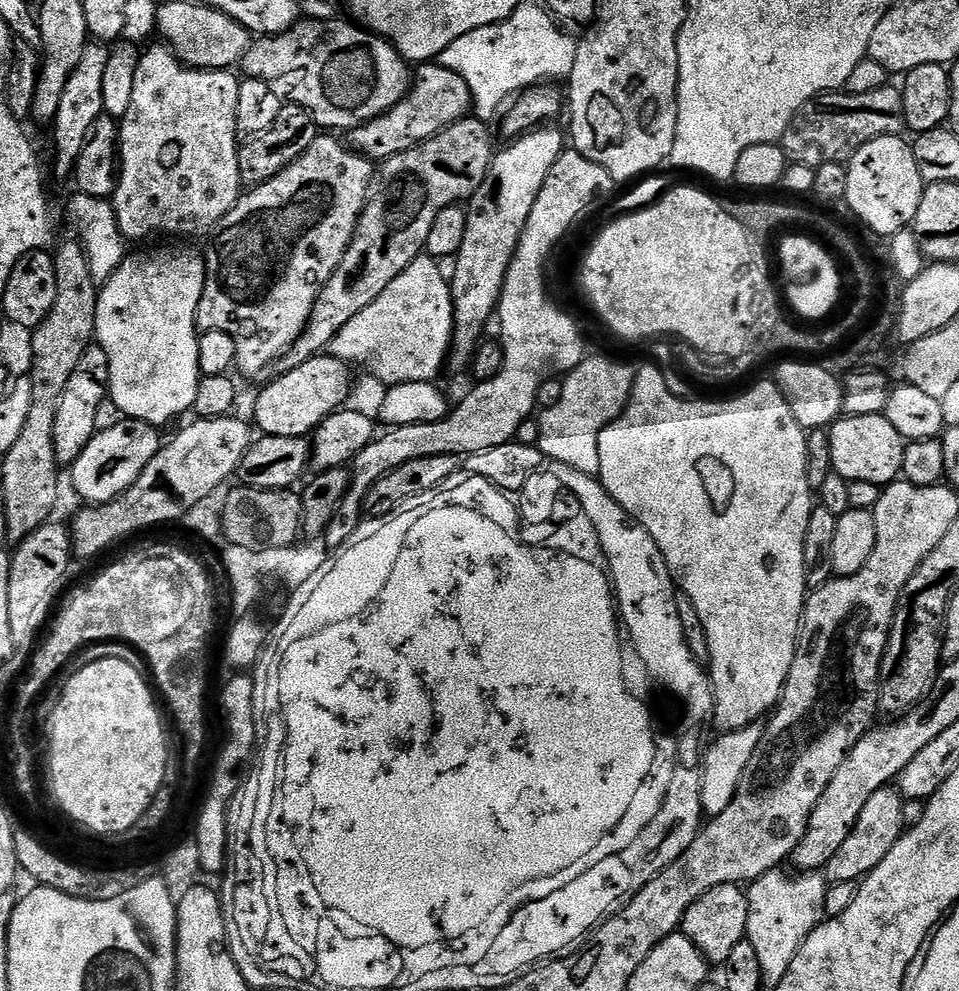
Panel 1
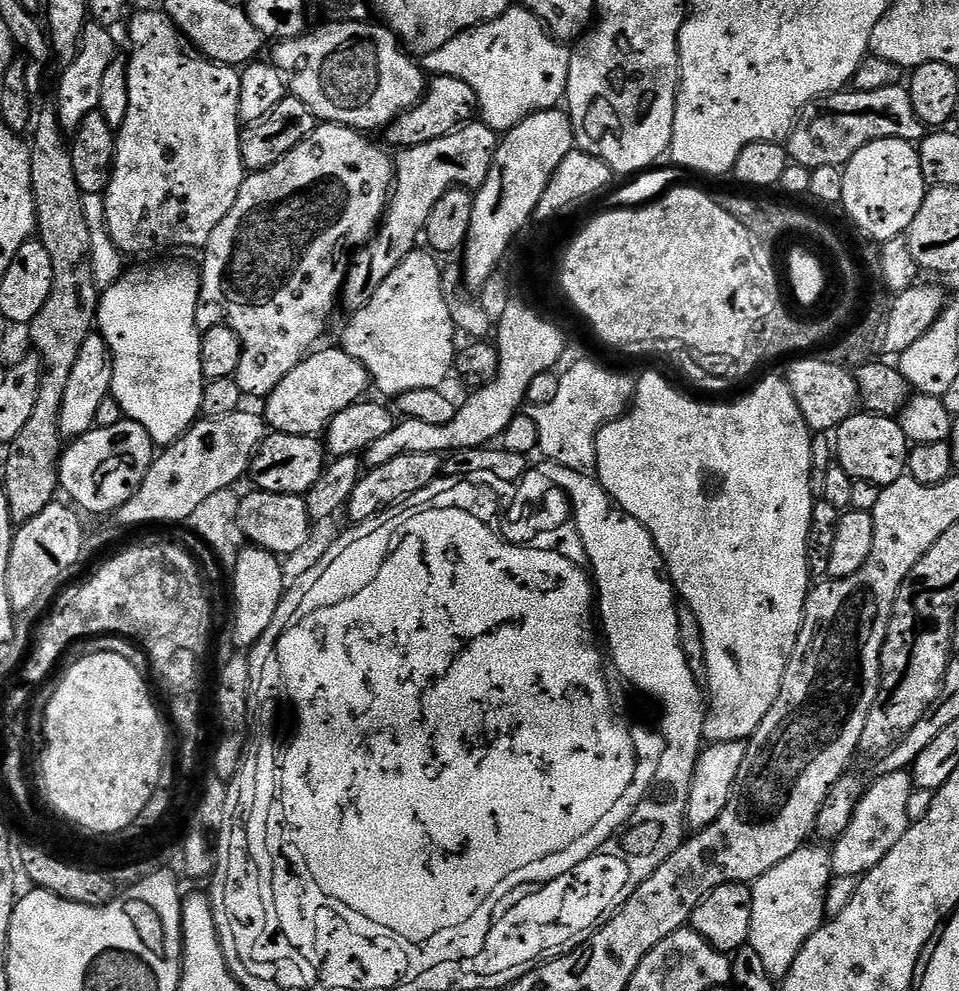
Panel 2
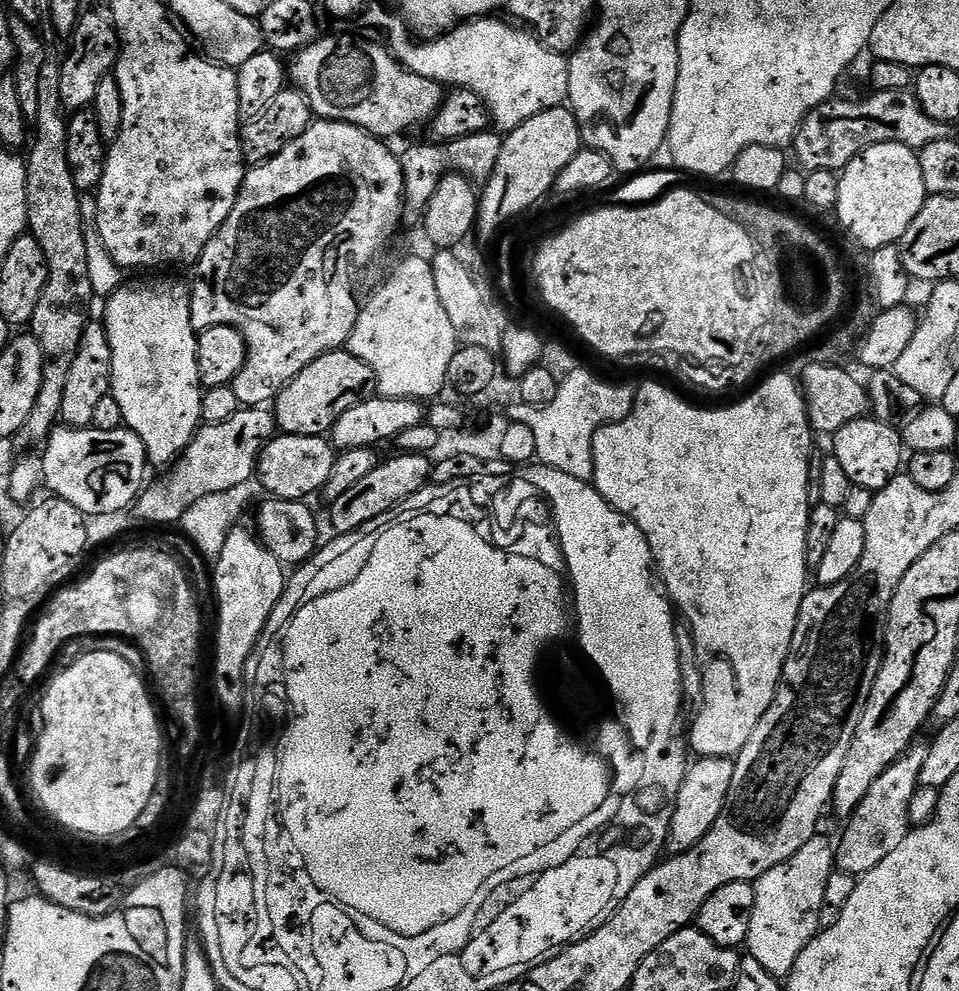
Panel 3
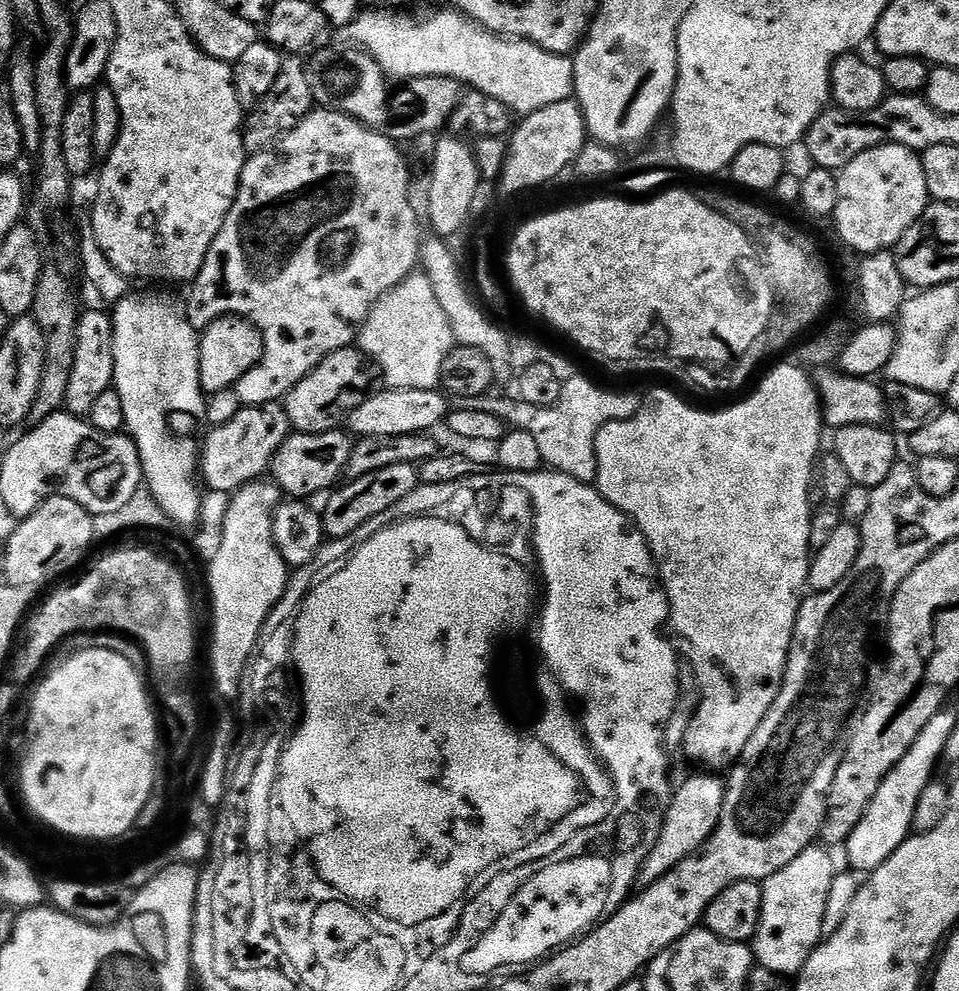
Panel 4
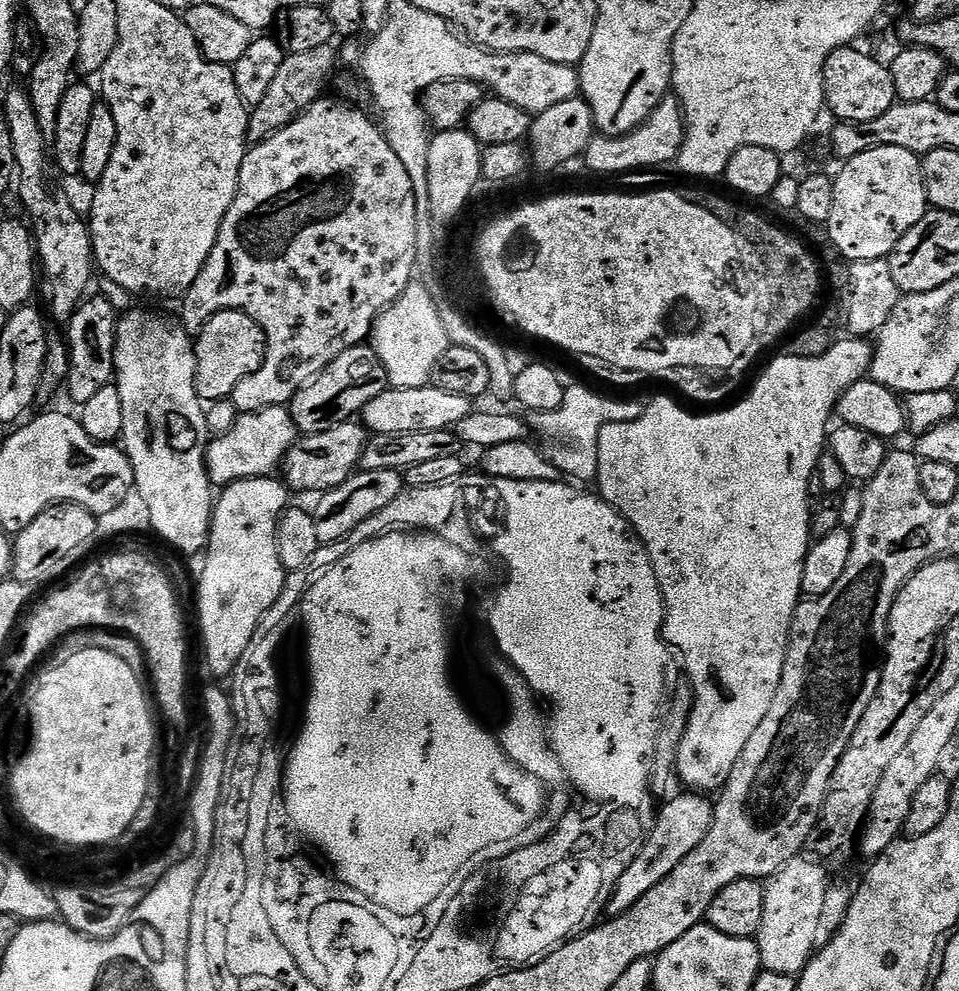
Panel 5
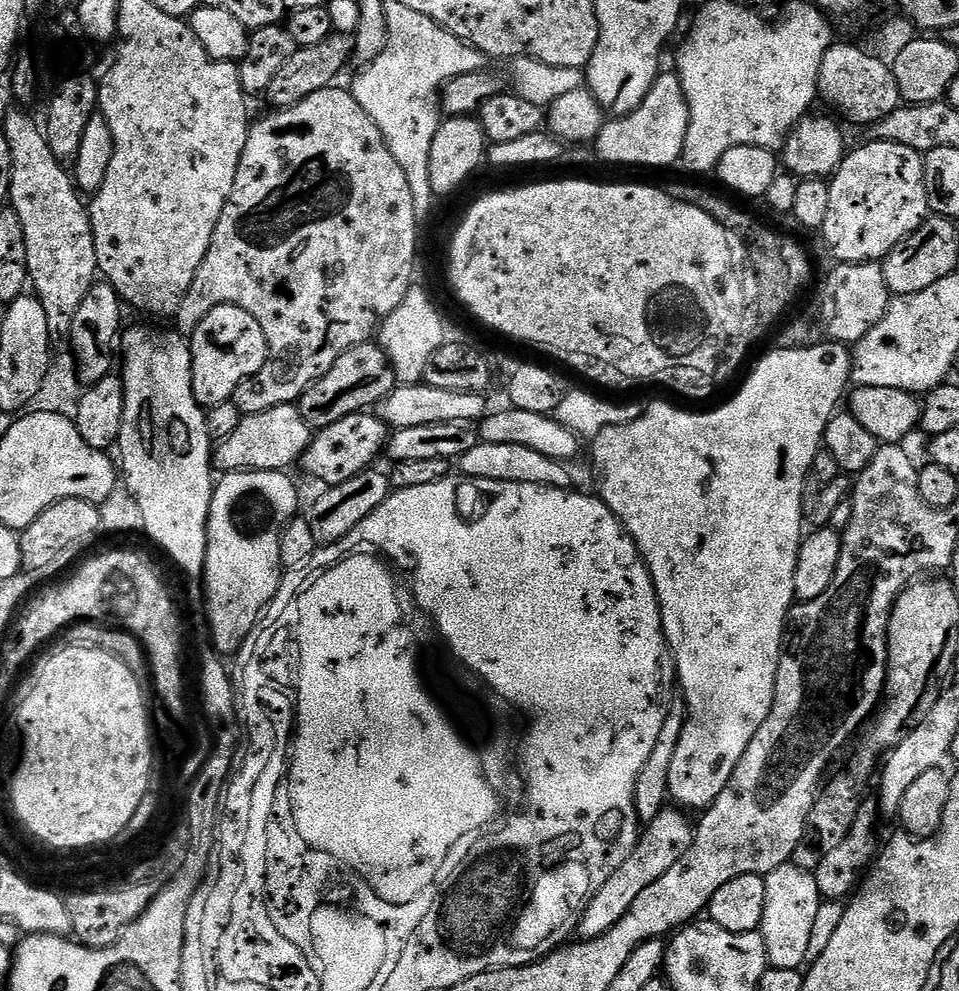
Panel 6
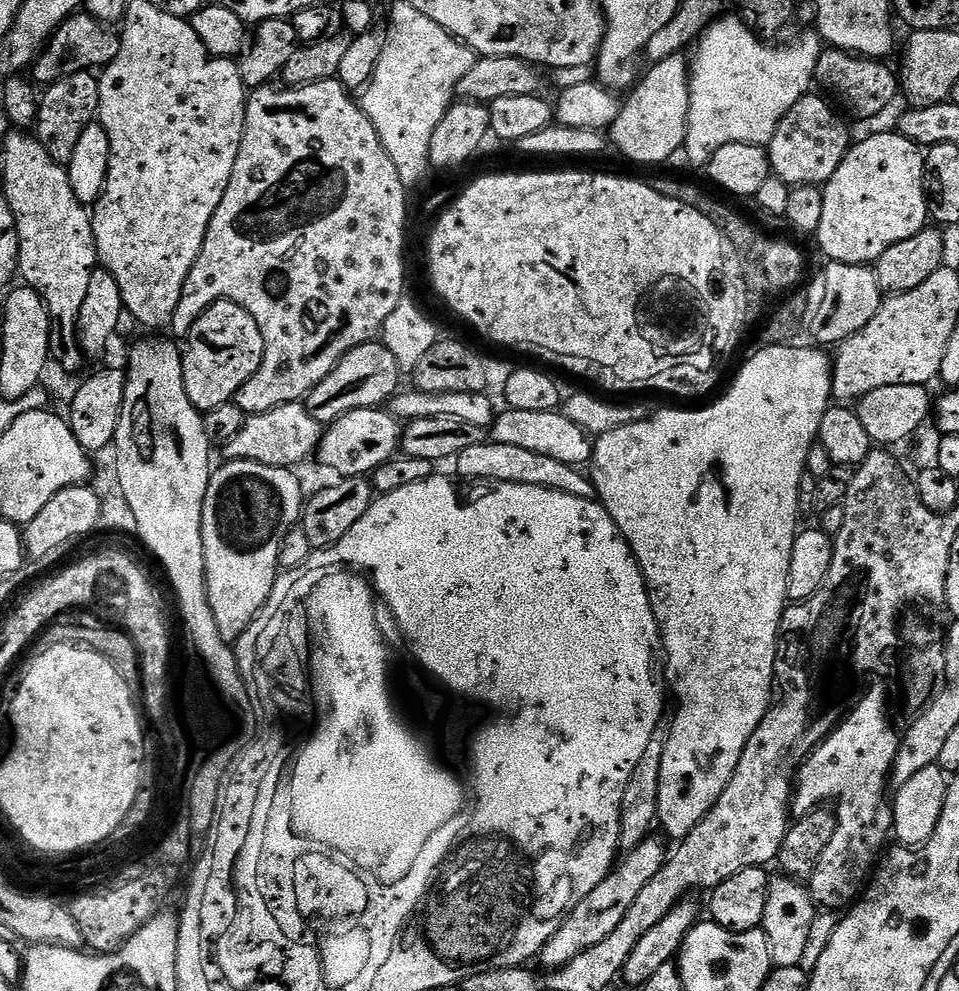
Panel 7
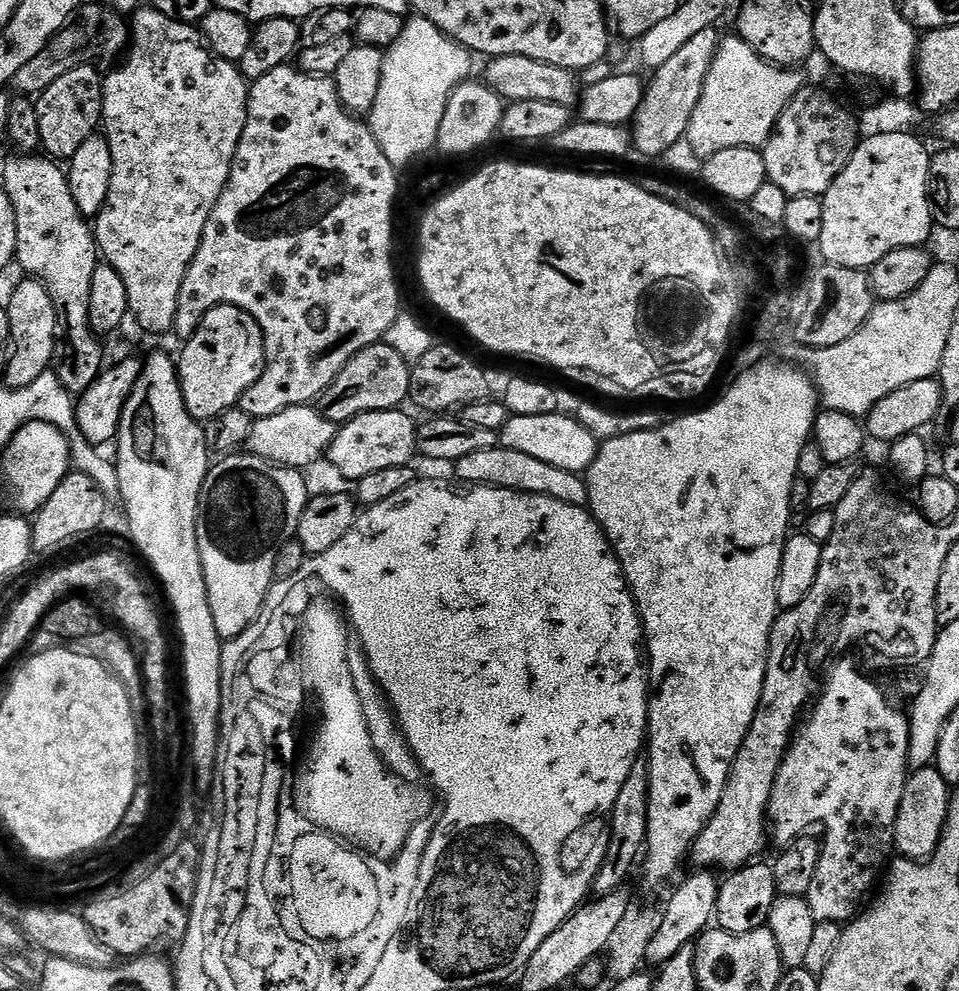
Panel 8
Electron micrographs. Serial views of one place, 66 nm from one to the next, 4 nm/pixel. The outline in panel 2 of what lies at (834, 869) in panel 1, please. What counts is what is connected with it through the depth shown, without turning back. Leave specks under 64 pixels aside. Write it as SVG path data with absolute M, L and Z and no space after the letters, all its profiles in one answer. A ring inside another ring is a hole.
M911 771L886 772L877 775L877 780L872 785L863 789L860 801L852 812L850 826L830 848L832 870L837 876L865 876L906 834L910 821L906 814L910 794L914 791Z

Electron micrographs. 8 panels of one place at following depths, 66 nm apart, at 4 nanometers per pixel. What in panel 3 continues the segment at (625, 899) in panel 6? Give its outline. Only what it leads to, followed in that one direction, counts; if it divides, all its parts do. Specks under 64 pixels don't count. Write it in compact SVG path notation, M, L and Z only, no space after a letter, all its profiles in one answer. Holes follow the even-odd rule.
M706 756L689 763L670 818L666 848L671 855L688 852L709 832L714 822L718 822L730 794L730 782L734 782L734 763L729 757Z

